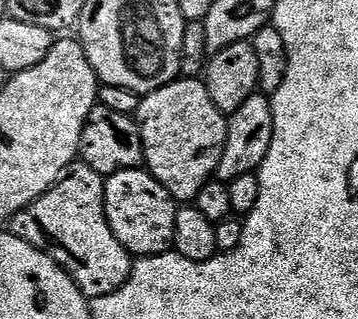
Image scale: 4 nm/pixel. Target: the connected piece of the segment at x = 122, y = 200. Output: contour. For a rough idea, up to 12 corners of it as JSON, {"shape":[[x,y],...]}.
{"shape":[[147,169],[107,175],[104,207],[129,254],[173,249],[178,203]]}

